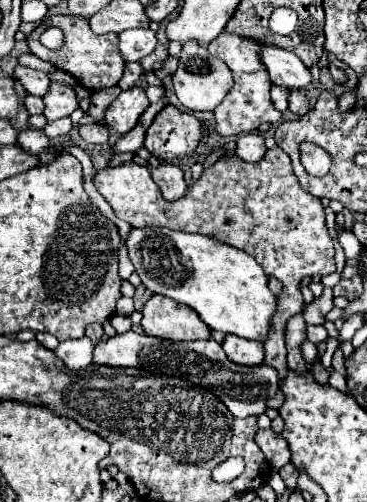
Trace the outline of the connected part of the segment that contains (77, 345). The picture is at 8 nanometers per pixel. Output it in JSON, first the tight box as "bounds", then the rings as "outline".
{"bounds":[55,336,93,370],"outline":[[[87,336],[79,340],[65,340],[57,346],[55,356],[65,364],[67,370],[81,370],[93,362],[93,342]]]}

